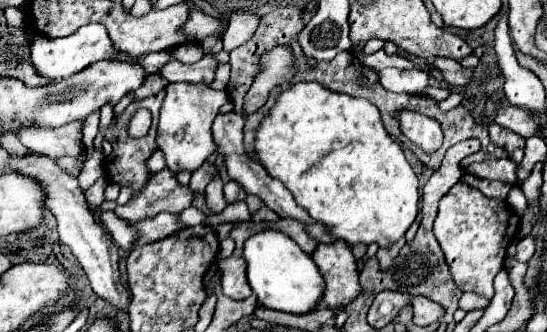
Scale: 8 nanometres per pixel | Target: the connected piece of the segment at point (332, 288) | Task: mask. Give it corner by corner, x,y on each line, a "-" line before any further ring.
336,239
332,243
318,243
312,259
324,277
322,299
330,309
338,305
344,307
360,293
356,259
346,241

